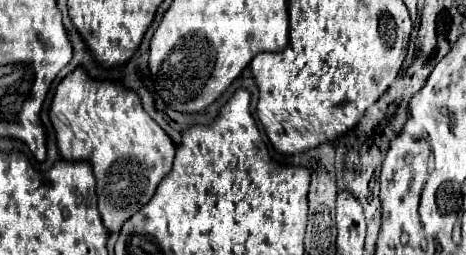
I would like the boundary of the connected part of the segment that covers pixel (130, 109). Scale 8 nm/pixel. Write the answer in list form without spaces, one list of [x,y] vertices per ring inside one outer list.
[[[80,67],[58,83],[50,107],[50,121],[56,129],[58,149],[62,159],[68,161],[86,159],[92,165],[96,177],[96,191],[98,191],[98,209],[110,233],[118,233],[124,221],[128,221],[152,199],[158,183],[172,171],[174,143],[166,135],[166,131],[142,109],[140,97],[132,89],[126,89],[118,83],[96,81],[88,77],[88,73]]]

